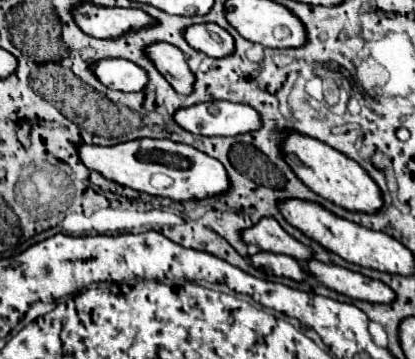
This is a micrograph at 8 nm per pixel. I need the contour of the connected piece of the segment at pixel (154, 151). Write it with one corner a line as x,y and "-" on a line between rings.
137,139
113,147
81,145
79,157
85,163
85,167
101,173
109,181
131,187
135,191
143,191
155,197
167,197
181,203
191,199
215,197
227,193
229,189
229,175
217,159
185,143
175,143
171,139

